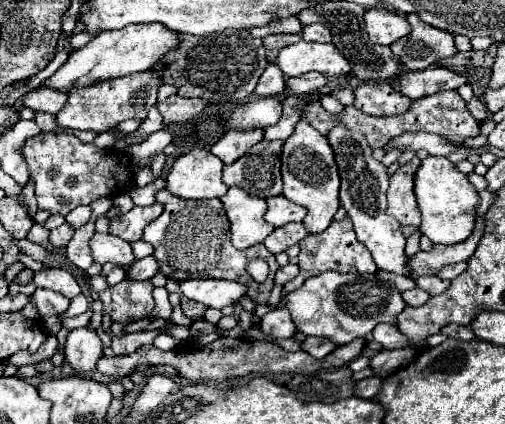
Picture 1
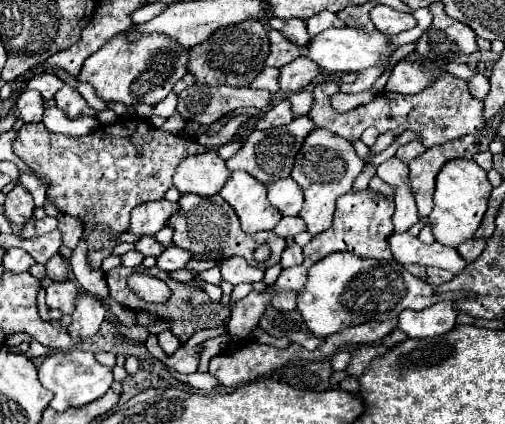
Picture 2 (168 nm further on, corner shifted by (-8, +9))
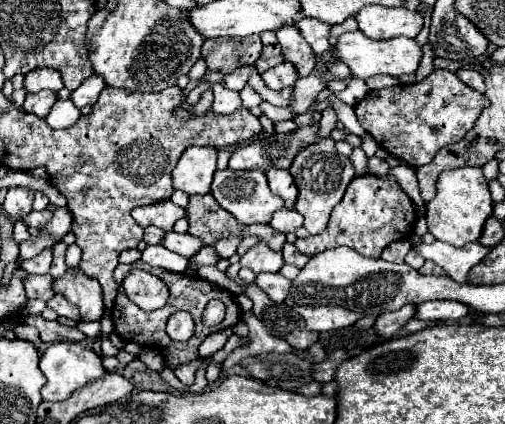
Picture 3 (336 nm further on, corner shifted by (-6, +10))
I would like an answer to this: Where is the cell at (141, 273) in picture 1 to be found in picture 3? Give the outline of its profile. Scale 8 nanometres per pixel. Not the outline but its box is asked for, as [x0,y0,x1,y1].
[190,247,220,267]

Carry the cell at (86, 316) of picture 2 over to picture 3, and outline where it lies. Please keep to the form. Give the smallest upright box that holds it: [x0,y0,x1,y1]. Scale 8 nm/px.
[54,267,104,321]

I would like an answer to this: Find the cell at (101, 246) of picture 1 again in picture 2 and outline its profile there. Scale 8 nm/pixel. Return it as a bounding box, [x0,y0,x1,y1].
[134,236,164,256]

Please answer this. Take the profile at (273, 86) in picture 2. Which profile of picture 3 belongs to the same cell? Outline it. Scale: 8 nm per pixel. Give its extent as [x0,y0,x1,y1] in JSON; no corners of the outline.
[220,67,256,91]

